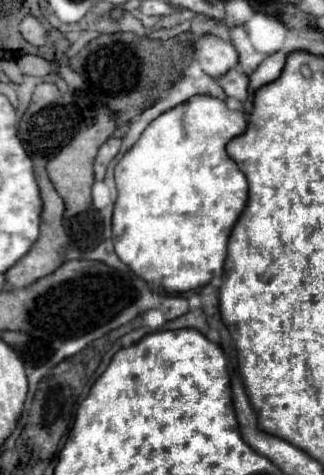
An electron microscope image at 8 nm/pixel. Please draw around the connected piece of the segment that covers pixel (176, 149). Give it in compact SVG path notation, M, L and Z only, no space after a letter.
M194 95L156 117L134 147L116 165L116 205L114 205L114 249L138 277L166 291L184 293L208 285L212 277L222 275L230 231L248 199L244 173L226 153L230 139L246 133L248 117L232 111L222 99Z

